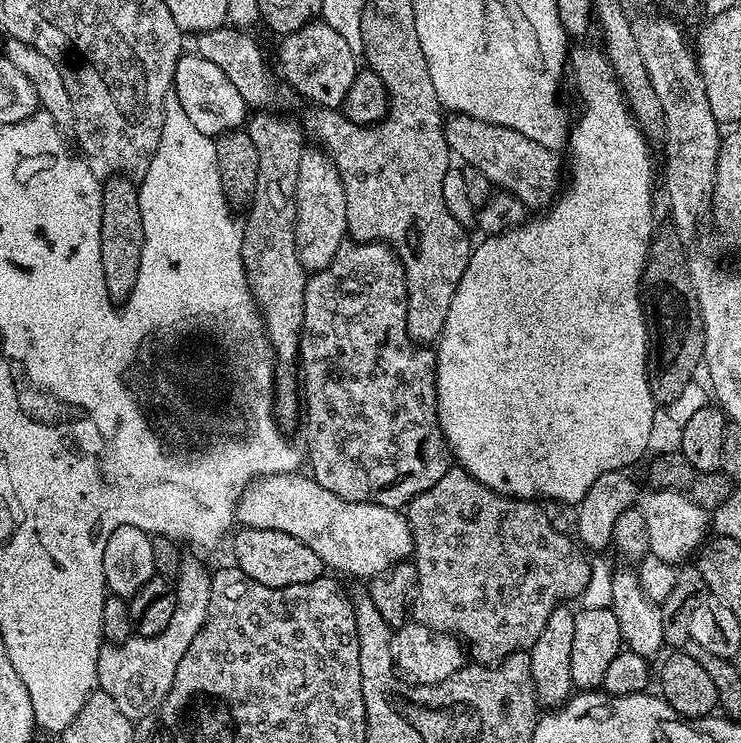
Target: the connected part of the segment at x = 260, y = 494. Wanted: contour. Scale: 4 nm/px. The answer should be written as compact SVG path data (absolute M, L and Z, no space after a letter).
M283 472L278 475L256 477L243 489L237 501L234 509L237 521L247 528L280 530L284 534L290 534L300 542L305 542L314 554L318 554L325 567L334 568L352 576L371 578L411 557L412 528L409 526L407 517L399 509L338 498L336 494L330 493L330 490L318 485L311 475L302 476L301 474L300 472Z

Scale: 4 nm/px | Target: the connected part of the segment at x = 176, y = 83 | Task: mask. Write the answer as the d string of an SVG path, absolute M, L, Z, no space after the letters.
M195 54L181 55L174 70L172 88L178 94L178 102L182 102L182 110L186 110L186 118L190 118L190 122L194 122L202 134L213 138L239 129L250 112L242 94L234 90L234 82L230 82L230 78L226 78L226 74L218 70L214 62L206 62L206 58Z

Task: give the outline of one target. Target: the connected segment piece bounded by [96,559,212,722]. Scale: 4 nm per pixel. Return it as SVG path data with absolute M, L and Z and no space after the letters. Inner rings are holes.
M185 559L175 581L176 606L170 624L156 636L132 635L121 644L103 645L98 656L97 687L117 703L128 720L139 722L155 715L174 682L174 674L210 610L212 577L196 560Z

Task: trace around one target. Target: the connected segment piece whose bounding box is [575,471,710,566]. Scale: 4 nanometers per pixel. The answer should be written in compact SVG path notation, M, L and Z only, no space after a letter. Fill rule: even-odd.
M607 471L594 480L592 486L576 505L578 532L576 536L578 540L579 538L582 540L581 545L585 549L592 550L609 547L614 522L618 520L618 515L624 512L625 508L632 508L638 504L642 518L646 518L649 553L673 566L684 562L679 562L679 560L686 559L688 555L691 557L705 543L710 532L710 516L706 509L696 504L684 492L671 488L645 490L646 492L640 496L639 488L626 475L628 474L623 471Z

